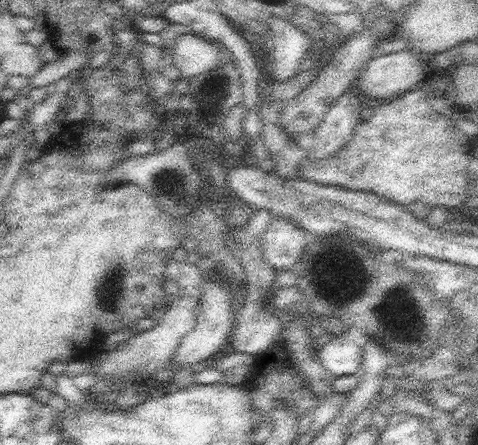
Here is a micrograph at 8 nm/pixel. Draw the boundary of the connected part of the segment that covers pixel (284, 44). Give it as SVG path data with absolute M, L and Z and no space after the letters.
M272 18L268 26L274 42L269 73L273 82L282 83L300 72L300 64L315 43L290 19Z

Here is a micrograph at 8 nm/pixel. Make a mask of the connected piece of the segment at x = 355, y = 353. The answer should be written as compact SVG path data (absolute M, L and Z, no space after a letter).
M349 334L336 335L322 348L316 348L322 366L334 376L358 372L362 366L363 348L360 340Z

